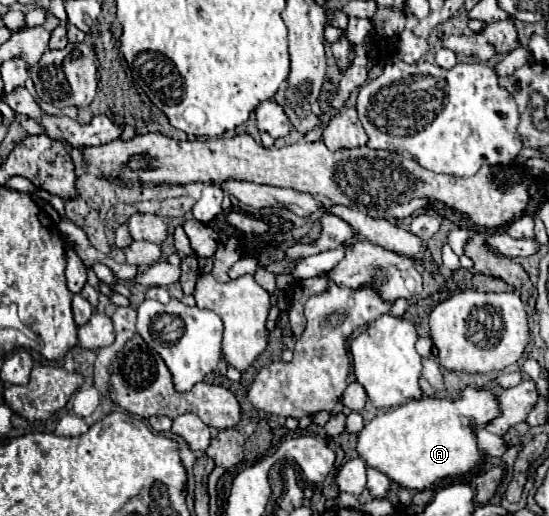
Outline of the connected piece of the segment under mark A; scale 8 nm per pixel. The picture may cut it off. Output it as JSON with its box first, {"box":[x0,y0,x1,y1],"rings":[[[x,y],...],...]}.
{"box":[356,387,500,489],"rings":[[[464,387],[454,399],[440,399],[440,397],[422,397],[418,401],[408,401],[400,407],[388,409],[380,415],[376,415],[374,421],[366,423],[366,427],[358,433],[358,447],[356,451],[360,457],[374,469],[386,473],[392,481],[406,489],[428,489],[438,479],[444,477],[456,477],[456,475],[468,475],[478,473],[482,465],[482,449],[476,441],[478,427],[486,427],[490,421],[500,417],[500,401],[498,395],[490,387]]]}

